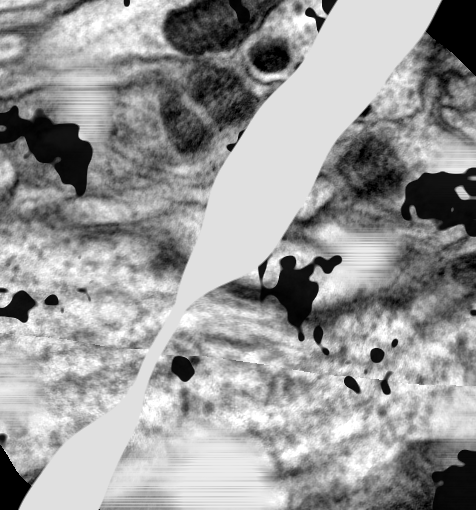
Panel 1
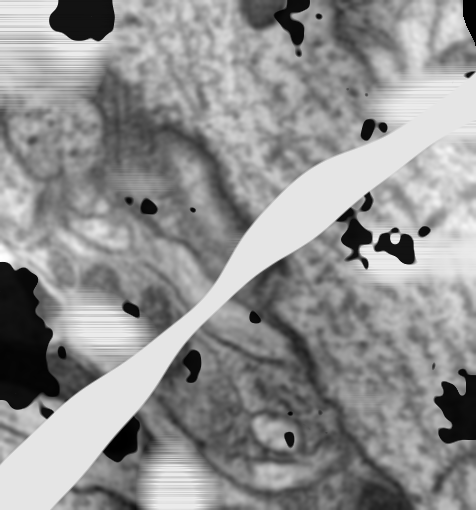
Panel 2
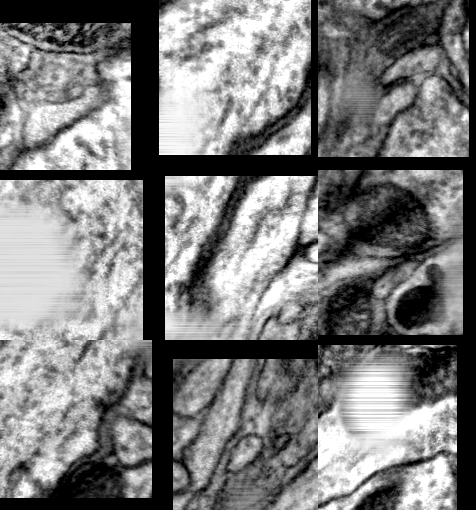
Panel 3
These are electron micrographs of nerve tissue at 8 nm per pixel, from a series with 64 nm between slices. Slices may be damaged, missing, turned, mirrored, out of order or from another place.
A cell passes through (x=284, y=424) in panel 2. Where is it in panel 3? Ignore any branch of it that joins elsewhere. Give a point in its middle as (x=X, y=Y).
(x=248, y=450)

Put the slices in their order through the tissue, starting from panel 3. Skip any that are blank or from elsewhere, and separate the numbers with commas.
3, 1, 2

